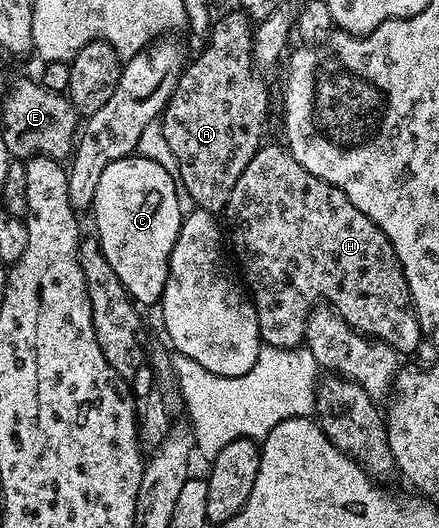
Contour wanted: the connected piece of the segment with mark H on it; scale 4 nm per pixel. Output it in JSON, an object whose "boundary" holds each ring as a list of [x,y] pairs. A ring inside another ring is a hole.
{"boundary":[[[268,145],[257,150],[255,157],[251,157],[247,169],[243,169],[239,181],[235,181],[235,189],[231,189],[231,197],[227,208],[227,216],[229,215],[227,235],[228,238],[229,235],[233,238],[233,251],[237,254],[237,263],[241,266],[242,273],[245,274],[243,283],[251,296],[253,307],[256,309],[257,316],[260,319],[260,338],[271,347],[297,347],[304,340],[309,313],[320,300],[323,300],[336,309],[338,314],[356,331],[389,343],[398,353],[415,350],[421,343],[421,335],[423,339],[421,320],[418,319],[417,312],[413,310],[413,299],[409,296],[409,286],[405,280],[399,257],[395,253],[391,241],[383,233],[383,229],[379,229],[379,225],[375,225],[375,221],[368,219],[350,201],[345,191],[341,191],[335,185],[315,177],[293,155],[286,153],[284,150],[281,151],[272,151]]]}

